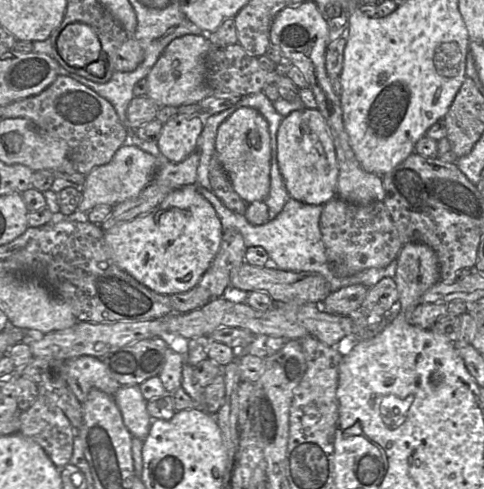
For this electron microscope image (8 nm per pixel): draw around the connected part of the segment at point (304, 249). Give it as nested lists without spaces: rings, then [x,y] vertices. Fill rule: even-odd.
[[[263,91],[242,97],[234,106],[218,114],[204,117],[204,128],[198,142],[200,158],[197,169],[196,187],[198,192],[215,209],[223,230],[235,229],[238,231],[243,237],[246,248],[256,246],[264,248],[269,255],[269,263],[265,266],[273,266],[284,271],[319,273],[328,281],[332,292],[354,284],[362,284],[370,288],[382,278],[390,277],[394,279],[396,259],[384,268],[369,268],[348,277],[337,277],[332,272],[328,264],[325,246],[319,228],[320,216],[324,205],[309,205],[290,198],[279,170],[277,161],[277,132],[282,119],[283,117],[275,110],[273,103],[266,97]],[[243,107],[249,107],[259,111],[269,126],[271,143],[270,190],[264,200],[268,207],[269,221],[262,225],[252,225],[244,215],[228,209],[211,191],[209,180],[209,165],[211,158],[215,154],[215,140],[218,128],[229,116]]]

